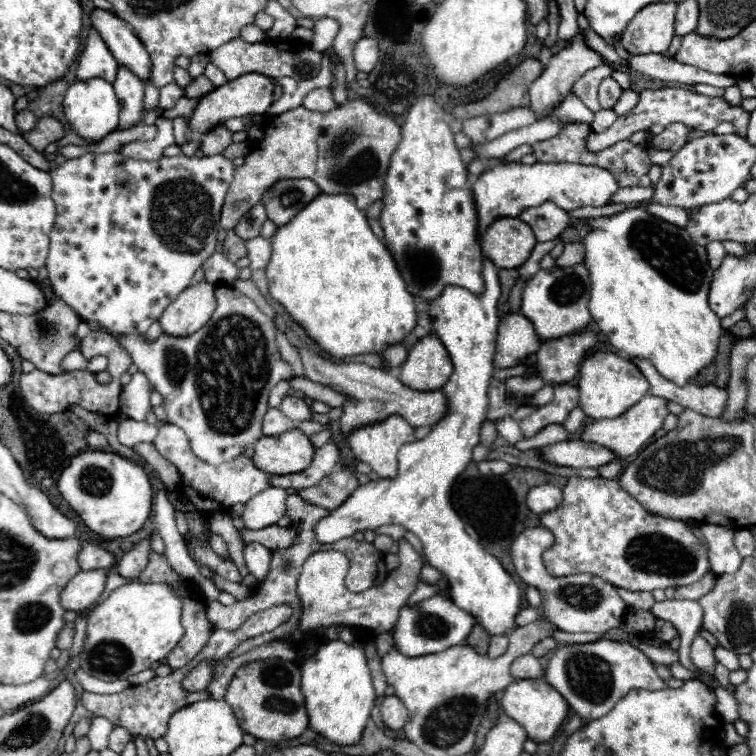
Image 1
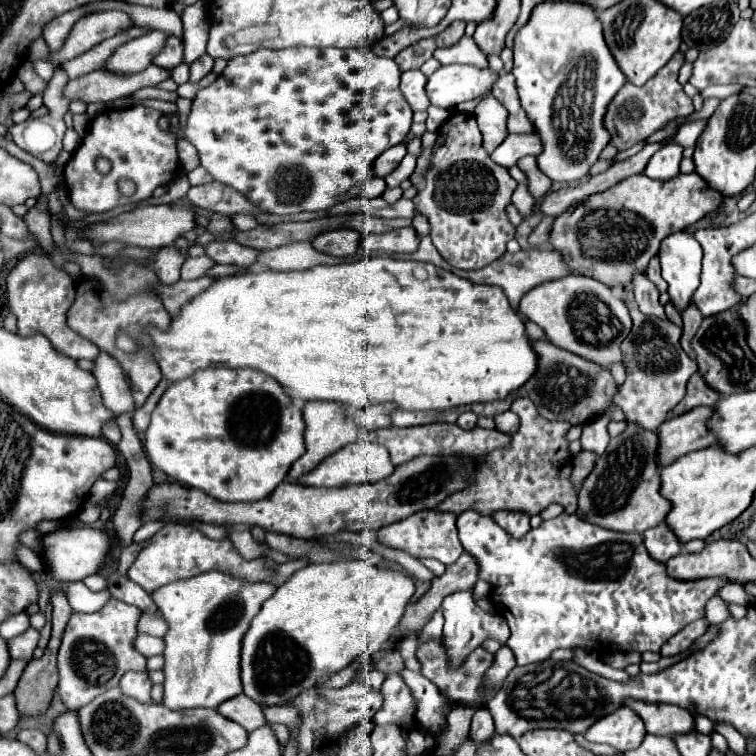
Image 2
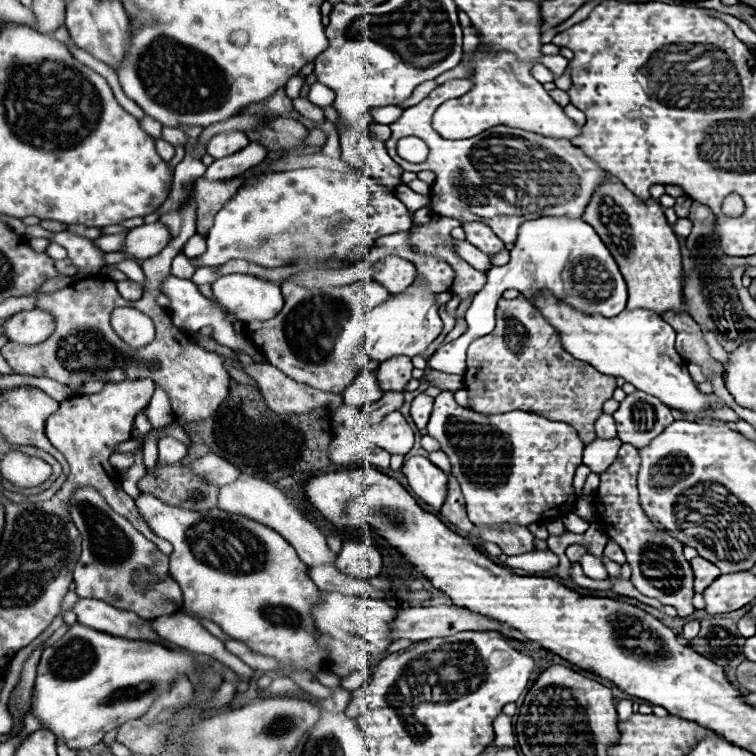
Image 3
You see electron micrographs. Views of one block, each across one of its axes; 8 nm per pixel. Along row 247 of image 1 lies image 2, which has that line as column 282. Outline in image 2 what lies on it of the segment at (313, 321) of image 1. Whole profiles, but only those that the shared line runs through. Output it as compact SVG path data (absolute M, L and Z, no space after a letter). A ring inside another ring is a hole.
M366 258L358 262L342 262L334 266L314 266L302 272L244 272L228 278L216 280L204 294L192 298L180 312L178 318L172 320L172 328L168 332L148 330L154 346L162 374L168 380L182 380L192 376L196 370L204 368L252 368L262 370L270 378L278 380L284 388L288 388L290 398L300 400L330 400L342 402L356 408L368 408L374 404L394 402L400 410L448 410L460 404L476 404L476 402L494 402L504 400L512 390L518 390L532 374L536 372L536 352L532 350L532 340L526 334L524 320L510 306L506 294L500 286L474 284L466 278L460 278L444 268L436 268L426 262L414 260L394 260L394 258Z

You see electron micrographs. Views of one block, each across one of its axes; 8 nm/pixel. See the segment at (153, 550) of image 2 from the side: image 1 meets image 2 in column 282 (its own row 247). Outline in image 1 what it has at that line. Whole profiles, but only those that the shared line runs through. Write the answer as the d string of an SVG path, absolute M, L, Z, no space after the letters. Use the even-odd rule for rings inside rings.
M565 243L562 256L556 260L556 264L570 268L580 264L582 260L584 260L584 246L580 243Z

